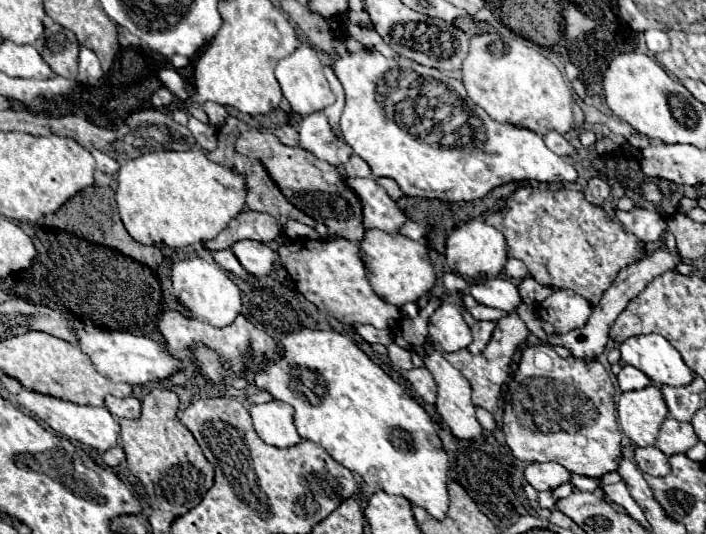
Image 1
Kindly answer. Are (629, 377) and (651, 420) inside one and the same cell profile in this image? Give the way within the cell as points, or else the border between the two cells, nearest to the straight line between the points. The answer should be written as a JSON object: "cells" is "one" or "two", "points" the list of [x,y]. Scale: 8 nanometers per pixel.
{"cells":"two","points":[[623,392],[638,391],[639,389],[644,389],[645,387],[647,387],[647,385],[652,384]]}

